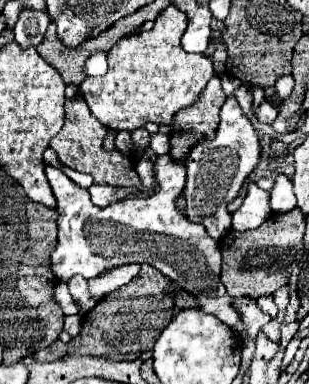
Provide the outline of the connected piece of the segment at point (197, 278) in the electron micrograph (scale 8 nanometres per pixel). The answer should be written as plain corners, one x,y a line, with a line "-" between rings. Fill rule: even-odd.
161,155
157,159
155,165
157,171
157,179
159,179
159,189
155,195
151,197
129,197
123,201
117,201
105,209
99,209
91,203
89,199
89,191
79,187
77,183
73,183
63,171
47,167
47,179
51,183
53,195
57,199
57,213
59,213
59,245
53,251
51,257
51,267
53,273
57,275
59,281
69,281
73,275
83,275
85,279
93,279
99,277
103,271
113,269
117,265
125,265
125,263
149,263
151,267
159,269
165,277
169,277
173,283
177,283
181,289
189,291
191,295
197,297
199,301
199,309
203,313
211,313
217,319
221,319
225,325
233,327
235,331
243,331
243,323
239,317
239,311
233,307
233,297
227,295
225,285
221,283
219,275
221,275
221,251
217,241
209,237
209,233
205,231
205,227
191,223
183,213
177,211
175,207
175,197
181,195
183,187
185,187
185,167
177,165
171,161
169,155

